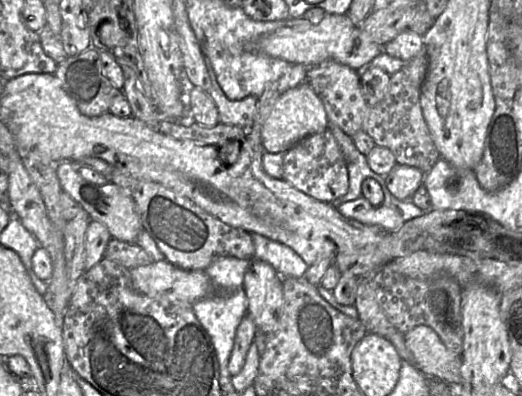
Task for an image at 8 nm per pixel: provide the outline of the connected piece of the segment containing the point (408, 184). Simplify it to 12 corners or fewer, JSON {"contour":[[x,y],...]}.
{"contour":[[408,165],[386,175],[390,193],[412,200],[424,182],[424,172]]}

